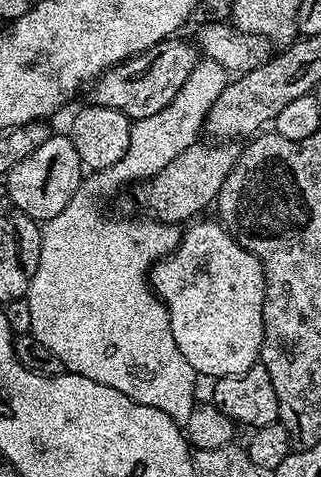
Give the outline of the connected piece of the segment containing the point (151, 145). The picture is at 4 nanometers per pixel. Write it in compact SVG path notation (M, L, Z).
M203 57L196 64L192 76L184 80L184 88L176 92L176 100L172 100L164 112L137 119L131 125L128 152L124 152L124 156L116 160L112 168L95 170L83 177L82 187L74 193L72 200L68 200L64 212L41 223L40 264L36 268L36 276L32 276L30 291L25 296L28 308L32 308L30 333L40 340L40 344L52 348L52 352L60 356L63 367L69 373L108 384L108 388L116 388L116 392L124 392L124 396L148 408L160 408L160 412L172 416L172 420L179 424L184 424L194 411L196 375L192 364L184 360L184 352L176 348L166 306L154 293L148 275L155 262L174 253L182 240L183 231L177 225L157 220L137 222L130 218L127 222L117 222L102 211L102 201L112 197L117 190L124 189L129 182L141 184L156 176L156 172L160 172L168 160L176 160L184 148L195 145L199 141L198 133L203 133L208 112L227 81L228 71L216 60Z

